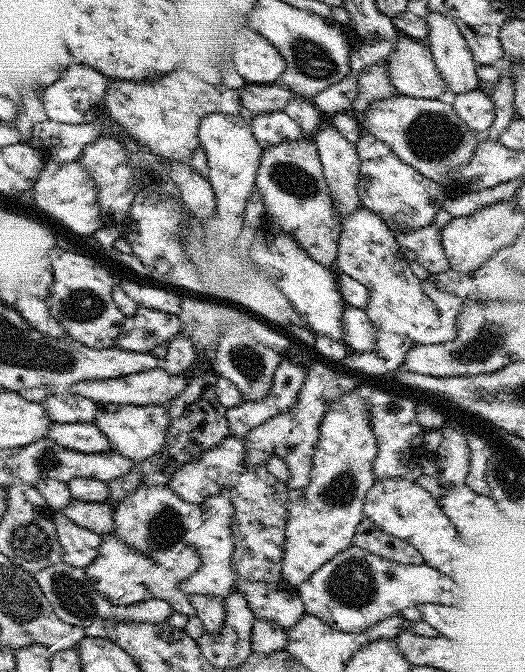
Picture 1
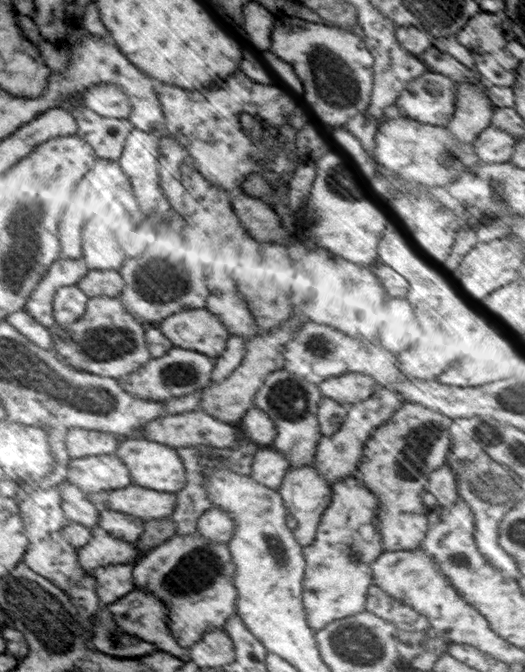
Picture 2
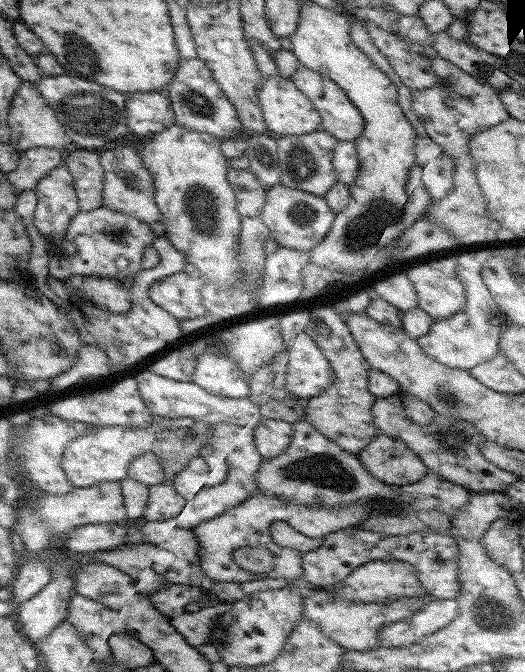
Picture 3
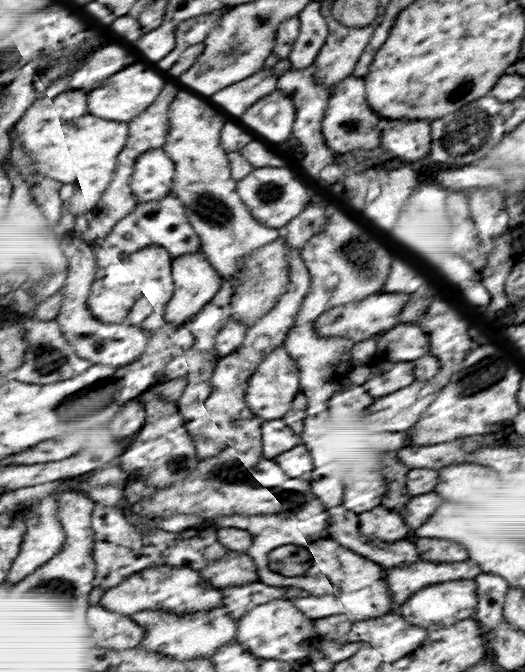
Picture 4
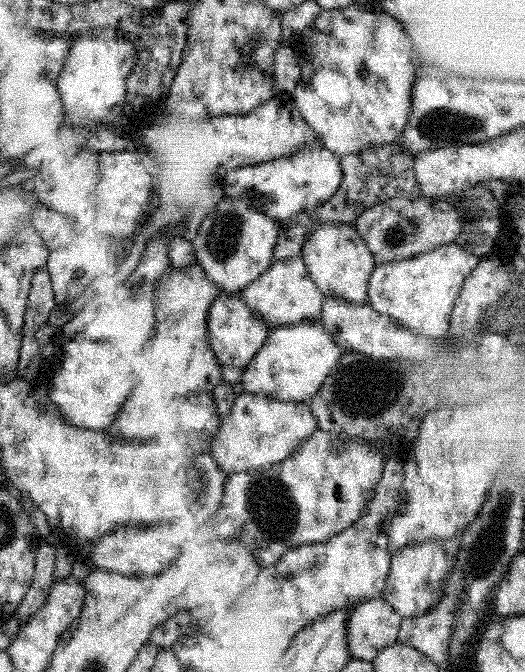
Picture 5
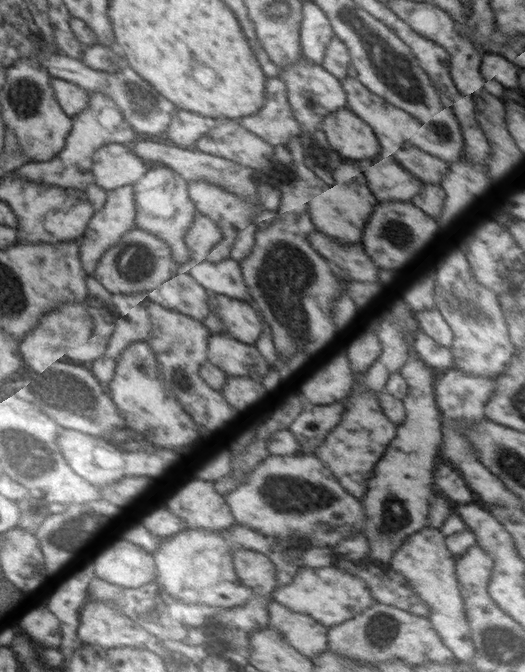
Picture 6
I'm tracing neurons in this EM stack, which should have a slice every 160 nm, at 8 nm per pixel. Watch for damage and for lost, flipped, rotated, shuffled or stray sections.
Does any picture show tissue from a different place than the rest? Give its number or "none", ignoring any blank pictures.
5

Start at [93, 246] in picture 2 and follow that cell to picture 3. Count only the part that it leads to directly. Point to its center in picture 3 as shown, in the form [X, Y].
[102, 242]

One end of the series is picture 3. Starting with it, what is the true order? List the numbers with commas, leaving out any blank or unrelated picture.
3, 4, 6, 1, 2

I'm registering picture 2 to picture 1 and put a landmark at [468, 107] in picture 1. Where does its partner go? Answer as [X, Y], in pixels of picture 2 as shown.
[491, 133]

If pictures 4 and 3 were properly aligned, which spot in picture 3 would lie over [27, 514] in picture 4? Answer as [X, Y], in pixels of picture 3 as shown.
[514, 520]

